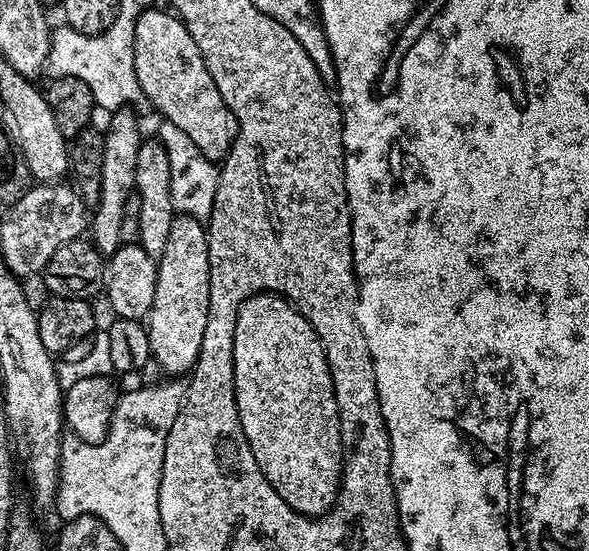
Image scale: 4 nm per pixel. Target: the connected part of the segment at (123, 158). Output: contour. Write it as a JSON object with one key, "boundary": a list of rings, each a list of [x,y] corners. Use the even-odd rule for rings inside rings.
{"boundary":[[[122,109],[108,116],[109,128],[103,132],[102,184],[96,206],[91,211],[91,242],[98,255],[110,257],[123,244],[123,209],[127,197],[135,191],[135,161],[139,161],[139,149],[143,142],[141,123],[133,109]]]}

